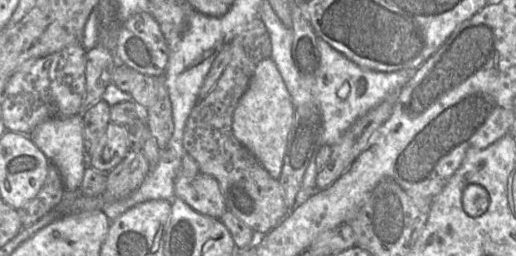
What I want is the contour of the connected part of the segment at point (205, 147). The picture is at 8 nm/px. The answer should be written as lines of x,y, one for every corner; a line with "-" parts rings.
253,19
241,33
231,40
230,50
231,59
224,72
207,96
198,101
186,121
183,147
197,162
199,172
213,177
218,182
227,210
250,227
257,236
264,236
276,228
291,210
285,204
283,189
279,181
270,176
255,156
236,139
232,131
234,110
248,88
256,66
271,56
270,36
262,20

